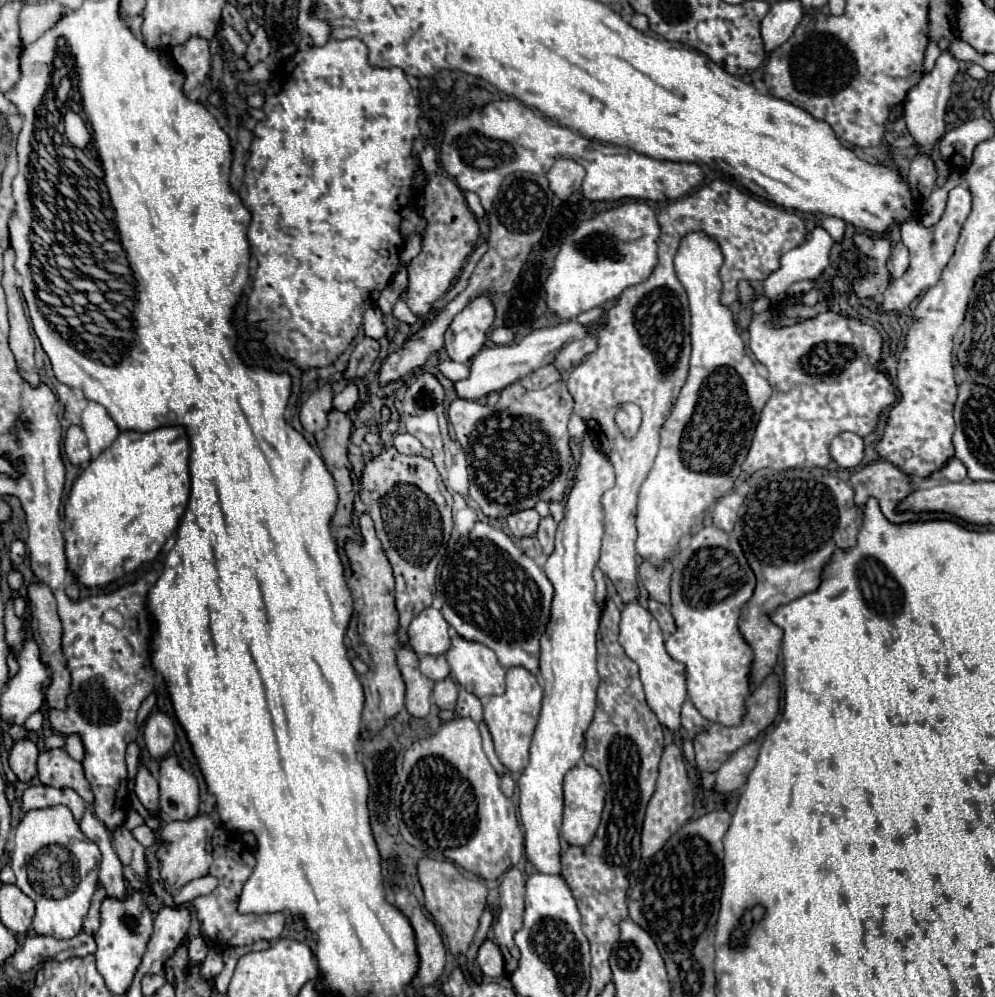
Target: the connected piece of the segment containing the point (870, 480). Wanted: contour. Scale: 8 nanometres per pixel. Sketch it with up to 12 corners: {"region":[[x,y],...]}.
{"region":[[883,460],[855,472],[849,484],[855,504],[877,498],[889,522],[917,520],[895,512],[911,492],[909,478]]}

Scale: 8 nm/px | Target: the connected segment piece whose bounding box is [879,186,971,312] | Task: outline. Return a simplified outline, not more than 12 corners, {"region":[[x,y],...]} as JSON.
{"region":[[949,192],[933,226],[901,224],[911,264],[883,292],[879,312],[901,312],[937,284],[953,256],[971,196]]}

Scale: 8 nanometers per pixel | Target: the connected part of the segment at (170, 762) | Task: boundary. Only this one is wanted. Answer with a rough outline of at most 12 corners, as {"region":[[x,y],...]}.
{"region":[[175,756],[161,762],[161,814],[191,820],[199,786]]}

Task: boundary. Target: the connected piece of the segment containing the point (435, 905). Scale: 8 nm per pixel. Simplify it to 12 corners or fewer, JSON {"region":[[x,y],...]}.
{"region":[[421,858],[425,908],[465,954],[487,888],[449,860]]}

